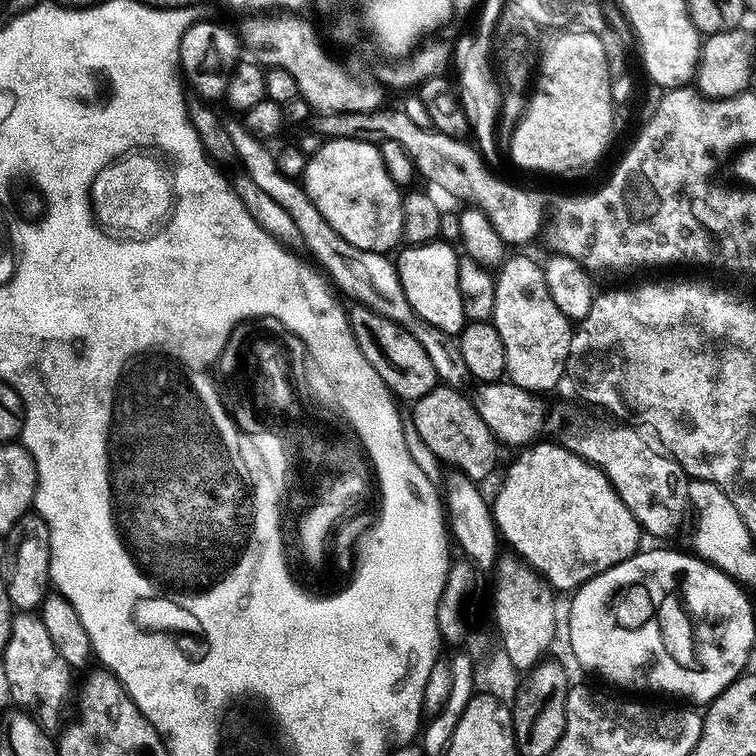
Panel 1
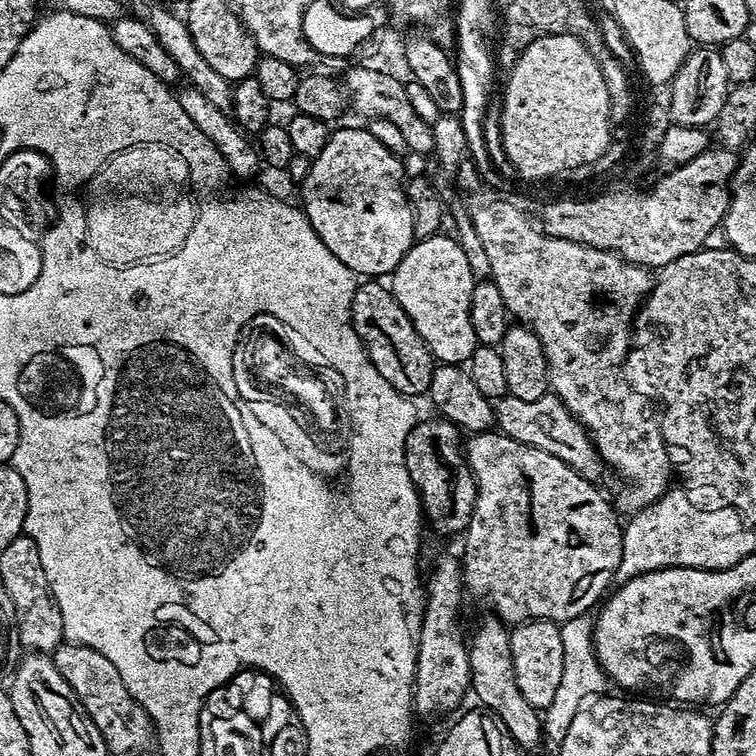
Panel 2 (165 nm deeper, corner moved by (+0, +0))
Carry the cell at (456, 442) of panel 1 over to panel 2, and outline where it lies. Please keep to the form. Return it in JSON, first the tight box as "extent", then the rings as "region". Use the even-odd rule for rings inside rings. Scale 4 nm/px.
{"extent":[402,418,476,533],"region":[[[443,418],[421,419],[406,434],[402,459],[408,479],[416,485],[422,511],[436,532],[463,533],[467,529],[474,502],[476,480],[468,469],[468,457],[462,447],[462,432]],[[461,436],[461,440],[460,440]]]}

